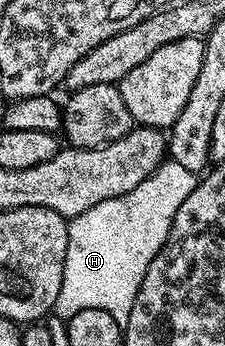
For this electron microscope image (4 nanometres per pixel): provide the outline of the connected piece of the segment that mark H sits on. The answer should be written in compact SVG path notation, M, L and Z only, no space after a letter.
M165 160L150 174L133 192L125 192L116 198L101 200L101 204L93 204L76 218L70 219L67 235L69 244L65 248L65 268L61 280L61 292L57 292L54 317L64 320L77 316L85 308L101 308L117 320L117 324L126 327L129 312L133 312L133 300L137 300L137 292L141 288L141 280L145 280L145 272L149 272L149 264L161 252L166 244L169 232L173 228L173 220L177 216L177 208L185 204L185 196L193 192L197 175L189 172L189 168L181 168L181 164Z

